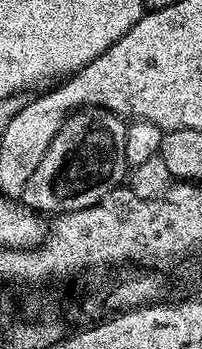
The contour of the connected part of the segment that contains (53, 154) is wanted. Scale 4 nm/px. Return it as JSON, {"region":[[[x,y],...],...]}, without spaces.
{"region":[[[89,106],[69,116],[58,134],[54,134],[54,142],[50,142],[50,150],[38,162],[38,170],[26,182],[22,203],[41,214],[59,214],[94,206],[106,198],[106,194],[125,183],[130,172],[126,158],[127,130],[128,124],[105,108]]]}

